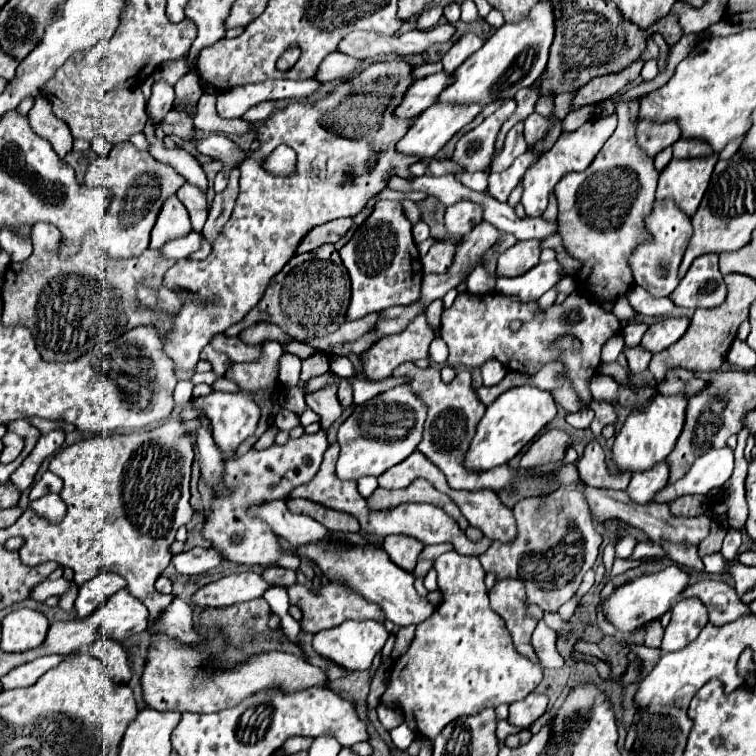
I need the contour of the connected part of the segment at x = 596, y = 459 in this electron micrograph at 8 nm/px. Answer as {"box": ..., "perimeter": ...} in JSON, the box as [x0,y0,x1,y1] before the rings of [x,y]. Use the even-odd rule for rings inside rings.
{"box":[577,441,631,489],"perimeter":[[[597,441],[585,445],[583,457],[577,461],[577,469],[581,479],[593,487],[609,487],[609,489],[625,489],[631,475],[611,475],[605,467],[603,447]]]}

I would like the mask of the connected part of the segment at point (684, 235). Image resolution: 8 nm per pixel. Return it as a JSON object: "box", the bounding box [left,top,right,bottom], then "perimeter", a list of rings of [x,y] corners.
{"box":[629,201,693,297],"perimeter":[[[671,201],[655,203],[655,209],[651,211],[645,225],[653,233],[653,241],[643,243],[629,257],[633,267],[633,277],[635,277],[635,283],[645,287],[653,297],[667,297],[679,285],[677,267],[681,263],[681,255],[685,253],[685,247],[689,243],[689,235],[693,233],[693,229],[691,229],[689,217],[683,211],[679,211]]]}

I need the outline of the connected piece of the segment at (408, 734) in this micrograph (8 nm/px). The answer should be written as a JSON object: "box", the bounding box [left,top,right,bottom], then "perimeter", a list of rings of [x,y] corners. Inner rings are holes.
{"box":[390,723,415,750],"perimeter":[[[406,723],[390,731],[393,744],[400,750],[406,750],[415,739],[415,733],[407,727]]]}

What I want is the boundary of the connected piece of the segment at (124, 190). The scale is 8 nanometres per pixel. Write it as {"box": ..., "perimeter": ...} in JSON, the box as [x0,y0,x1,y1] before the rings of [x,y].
{"box":[85,143,185,259],"perimeter":[[[133,143],[115,145],[109,157],[91,161],[85,175],[85,185],[101,185],[113,191],[113,203],[107,211],[107,225],[103,225],[97,233],[97,245],[101,251],[105,251],[111,259],[131,259],[141,255],[149,247],[149,233],[163,199],[173,195],[183,183],[185,179],[171,165],[157,161],[149,151],[139,151]]]}

